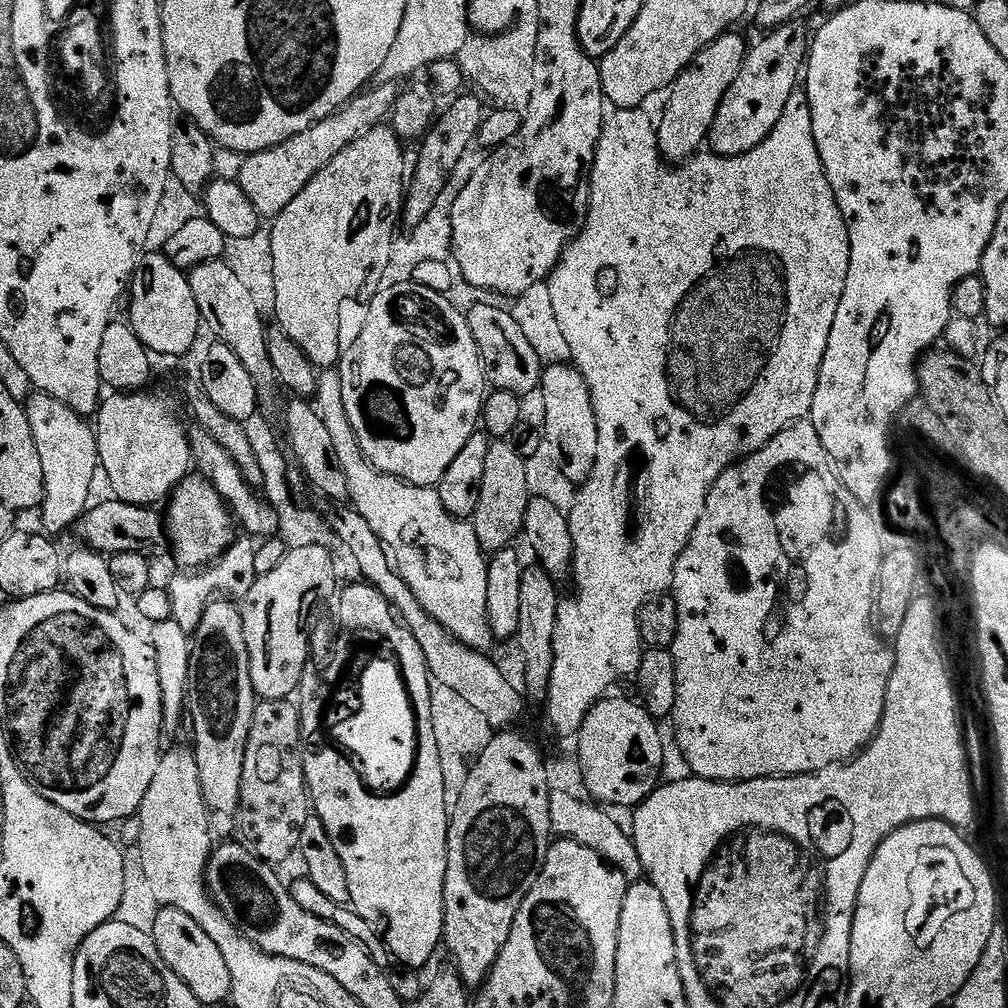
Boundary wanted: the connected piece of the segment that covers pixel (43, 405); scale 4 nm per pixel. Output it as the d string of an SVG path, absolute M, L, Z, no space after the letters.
M33 394L26 401L30 430L34 434L34 446L38 446L38 458L42 458L44 475L43 531L64 532L79 521L90 508L92 483L98 476L100 465L99 446L93 425L70 406L58 402L58 398Z

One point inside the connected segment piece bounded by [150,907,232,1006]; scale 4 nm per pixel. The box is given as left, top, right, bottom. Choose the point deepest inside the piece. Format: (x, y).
(192, 954)

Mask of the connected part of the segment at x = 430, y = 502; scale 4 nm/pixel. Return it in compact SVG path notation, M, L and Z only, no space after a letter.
M324 370L319 373L314 407L326 424L346 472L351 507L362 514L366 522L370 522L370 530L374 530L374 534L378 534L380 541L386 545L396 571L406 586L414 590L414 598L418 598L426 614L442 622L442 626L446 626L454 638L471 648L488 650L494 644L486 610L488 560L478 542L475 526L467 519L451 516L446 506L442 506L442 498L435 487L407 484L396 476L379 472L368 461L354 434L354 426L350 426L346 406L342 406L342 378L339 371Z

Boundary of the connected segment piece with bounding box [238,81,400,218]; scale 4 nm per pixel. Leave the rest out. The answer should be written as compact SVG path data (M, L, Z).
M381 81L371 85L352 97L343 108L322 122L294 134L292 138L260 152L249 152L243 157L241 174L238 179L240 189L250 198L254 210L262 218L275 218L306 190L306 186L323 170L346 146L350 146L362 134L377 127L382 120L393 113L399 98L400 88L395 81Z

